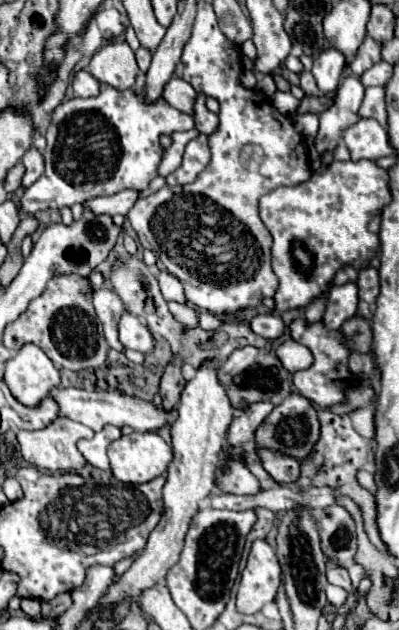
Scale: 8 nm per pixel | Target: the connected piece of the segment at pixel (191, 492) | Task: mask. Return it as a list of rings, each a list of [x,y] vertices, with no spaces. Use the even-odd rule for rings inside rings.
[[[216,360],[204,362],[194,380],[190,380],[180,396],[180,402],[176,406],[178,418],[170,428],[172,434],[172,450],[174,450],[174,460],[168,466],[168,478],[164,484],[164,514],[158,526],[152,530],[146,548],[138,554],[130,570],[116,582],[110,584],[108,592],[100,598],[100,604],[116,604],[124,596],[138,598],[144,588],[154,586],[156,582],[162,582],[166,572],[178,562],[182,546],[184,546],[184,536],[188,532],[188,526],[198,512],[200,502],[216,490],[214,478],[220,462],[220,452],[222,452],[222,442],[228,432],[228,424],[232,422],[232,404],[226,396],[226,388],[218,378],[218,368]]]

